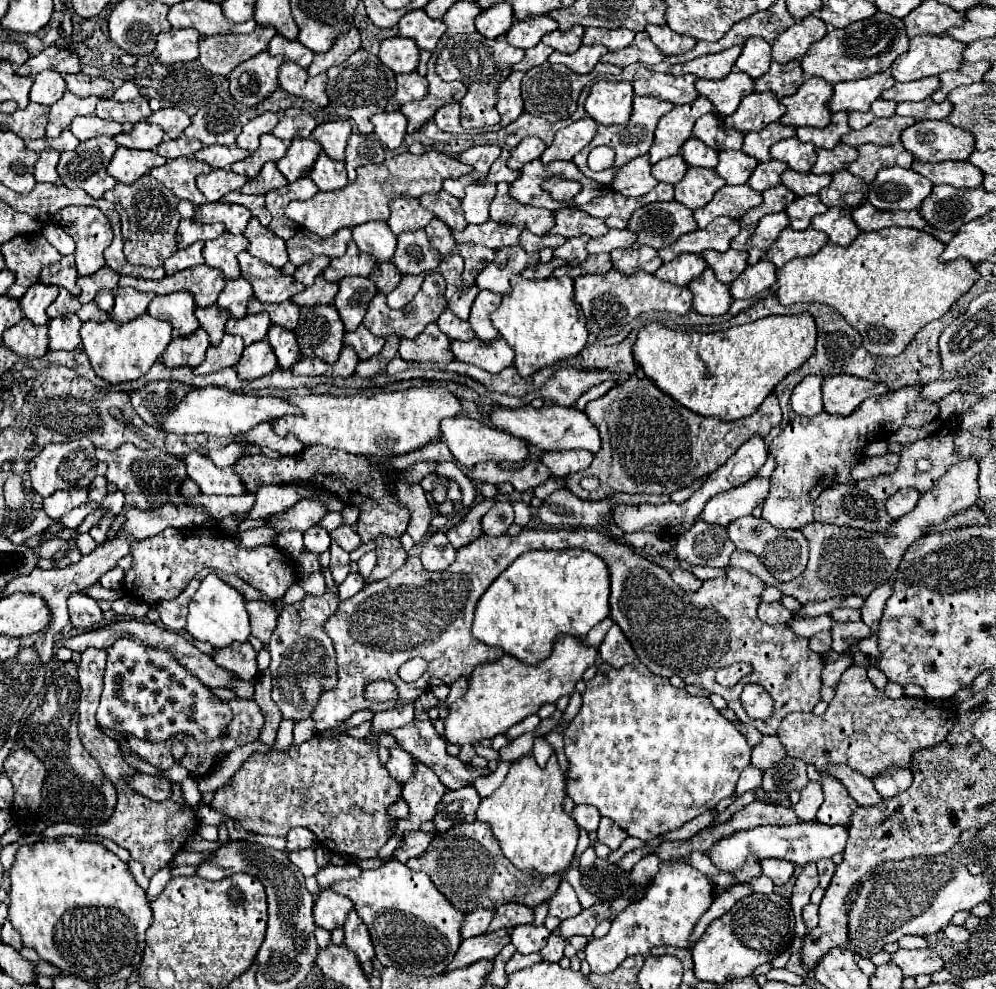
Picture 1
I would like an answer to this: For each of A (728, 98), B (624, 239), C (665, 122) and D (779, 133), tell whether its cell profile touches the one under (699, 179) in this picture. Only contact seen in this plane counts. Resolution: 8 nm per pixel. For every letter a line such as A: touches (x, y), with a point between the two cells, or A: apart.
A: apart
B: apart
C: apart
D: apart

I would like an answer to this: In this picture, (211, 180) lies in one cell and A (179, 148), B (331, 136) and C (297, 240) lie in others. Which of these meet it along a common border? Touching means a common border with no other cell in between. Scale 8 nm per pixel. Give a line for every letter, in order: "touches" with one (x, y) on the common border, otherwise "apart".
A: apart
B: apart
C: apart

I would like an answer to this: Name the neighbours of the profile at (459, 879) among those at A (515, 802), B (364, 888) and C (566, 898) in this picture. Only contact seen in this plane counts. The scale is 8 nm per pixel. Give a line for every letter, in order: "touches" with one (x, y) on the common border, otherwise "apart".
A: touches (507, 858)
B: touches (436, 888)
C: touches (555, 890)

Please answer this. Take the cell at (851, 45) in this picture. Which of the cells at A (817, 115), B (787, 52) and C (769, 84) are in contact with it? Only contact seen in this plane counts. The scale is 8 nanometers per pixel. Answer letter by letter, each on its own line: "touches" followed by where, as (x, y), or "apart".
A: touches (821, 77)
B: touches (812, 44)
C: touches (802, 69)

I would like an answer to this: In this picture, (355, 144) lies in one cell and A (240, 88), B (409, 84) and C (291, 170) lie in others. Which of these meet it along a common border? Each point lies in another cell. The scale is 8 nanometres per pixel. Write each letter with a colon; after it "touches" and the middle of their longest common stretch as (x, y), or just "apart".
A: apart
B: apart
C: apart

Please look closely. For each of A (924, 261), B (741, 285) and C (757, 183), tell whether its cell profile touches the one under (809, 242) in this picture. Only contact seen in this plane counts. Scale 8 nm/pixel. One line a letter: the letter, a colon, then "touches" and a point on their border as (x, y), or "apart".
A: touches (803, 256)
B: touches (770, 262)
C: apart

